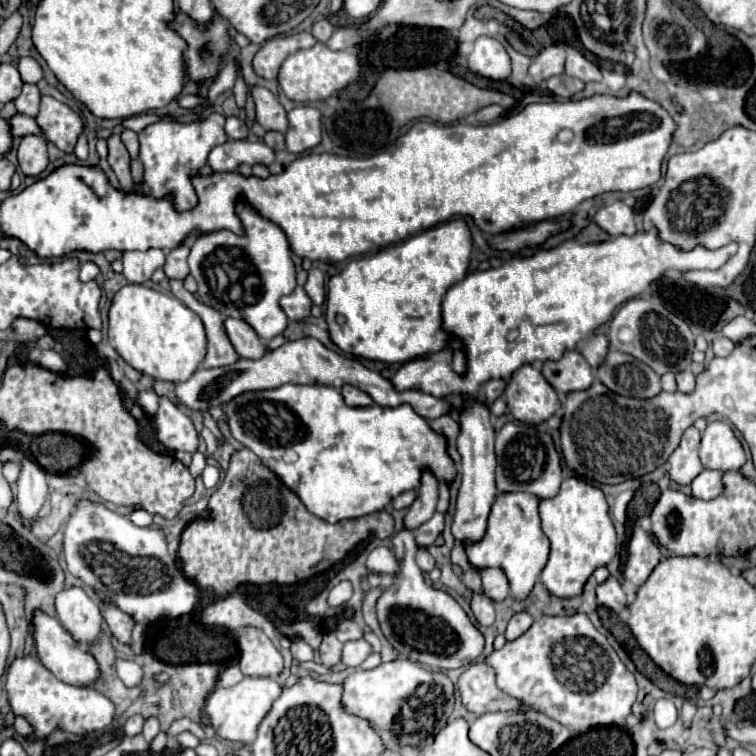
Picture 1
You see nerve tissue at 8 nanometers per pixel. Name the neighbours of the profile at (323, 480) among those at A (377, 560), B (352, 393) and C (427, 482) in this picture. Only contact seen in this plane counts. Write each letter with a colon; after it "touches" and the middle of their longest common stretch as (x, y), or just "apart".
A: apart
B: touches (352, 406)
C: touches (430, 473)

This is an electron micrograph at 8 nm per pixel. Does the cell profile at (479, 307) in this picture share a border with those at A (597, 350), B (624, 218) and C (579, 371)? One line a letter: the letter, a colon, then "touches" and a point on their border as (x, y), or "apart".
A: touches (591, 334)
B: touches (624, 235)
C: touches (561, 357)

